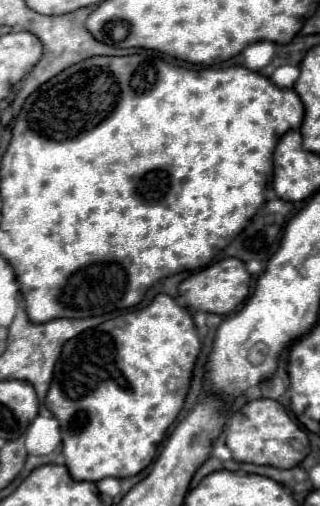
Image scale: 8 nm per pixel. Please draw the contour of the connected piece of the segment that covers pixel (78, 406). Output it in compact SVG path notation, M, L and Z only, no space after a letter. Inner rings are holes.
M156 295L152 299L152 303L148 307L142 307L142 309L136 309L136 311L130 311L130 313L124 313L120 317L114 317L110 321L104 321L100 323L98 327L94 329L86 329L84 333L80 333L78 337L66 341L64 349L62 349L62 355L54 367L54 379L52 379L52 385L48 389L48 395L46 395L46 401L44 405L48 407L48 411L60 421L60 435L62 435L62 455L66 459L66 467L70 471L70 477L74 481L100 481L100 479L106 479L106 477L116 477L116 479L126 479L126 477L132 477L136 473L140 473L156 455L156 447L158 443L164 439L166 435L166 429L174 423L176 415L180 413L182 409L182 403L184 403L184 397L188 393L188 385L190 385L190 375L192 375L192 367L198 359L198 353L200 353L200 337L198 337L198 331L192 323L192 315L188 309L180 307L174 303L174 299L170 295Z

